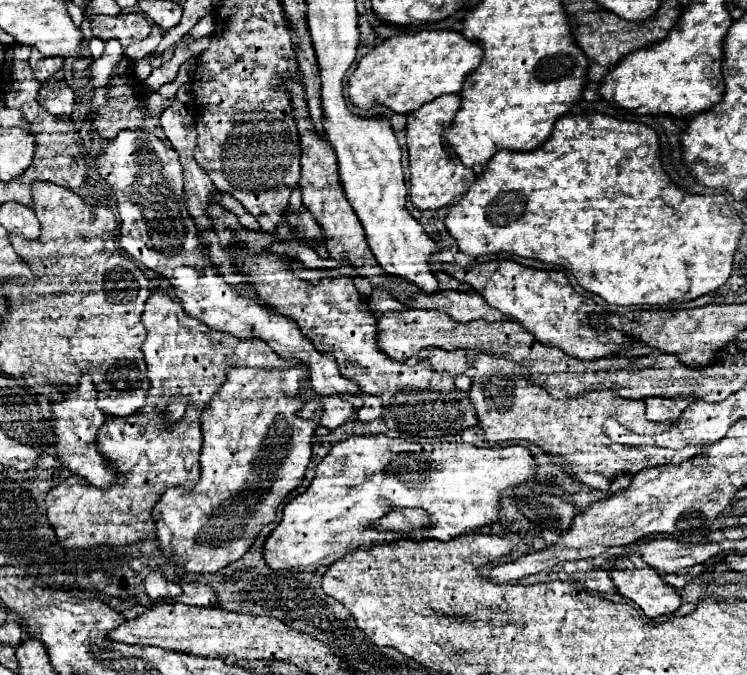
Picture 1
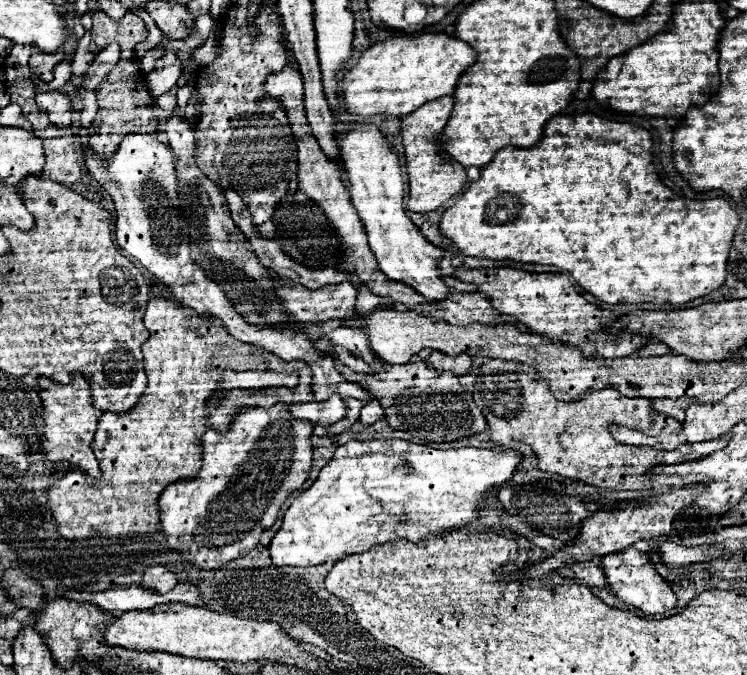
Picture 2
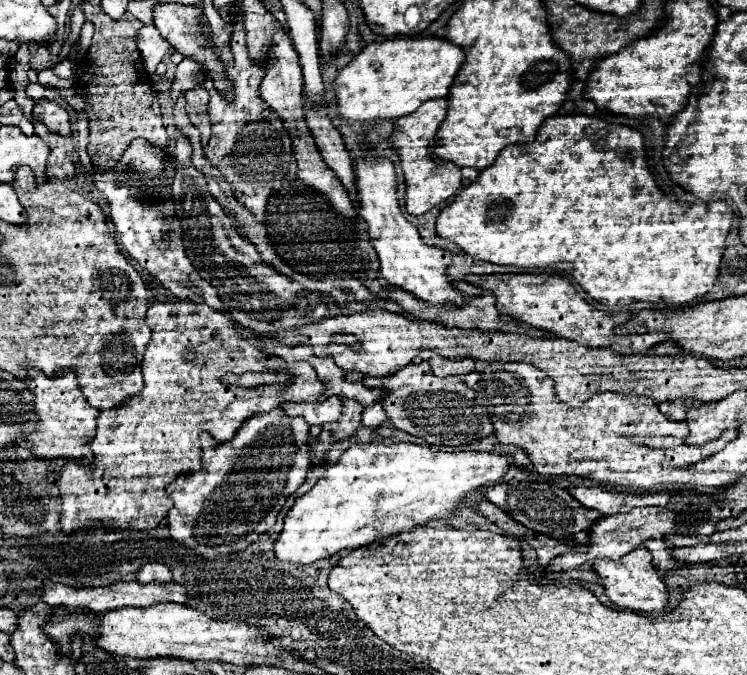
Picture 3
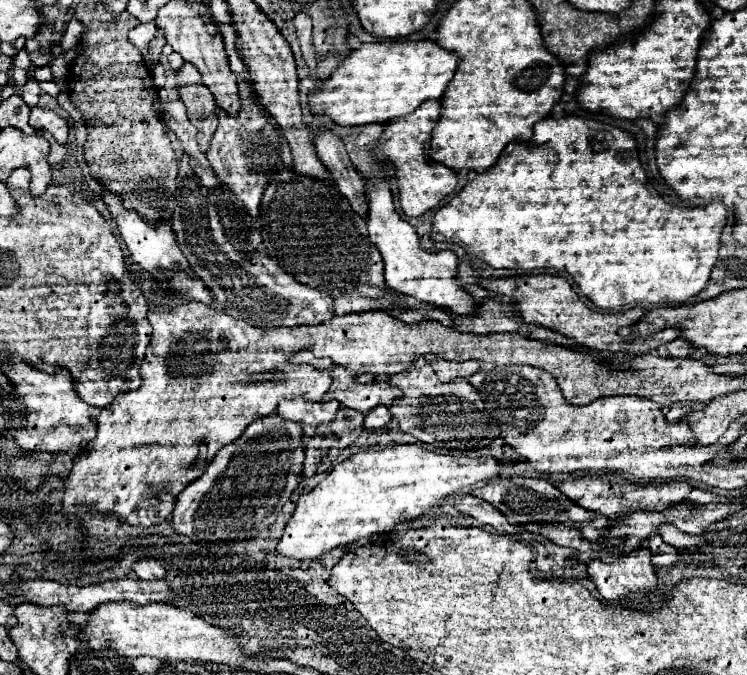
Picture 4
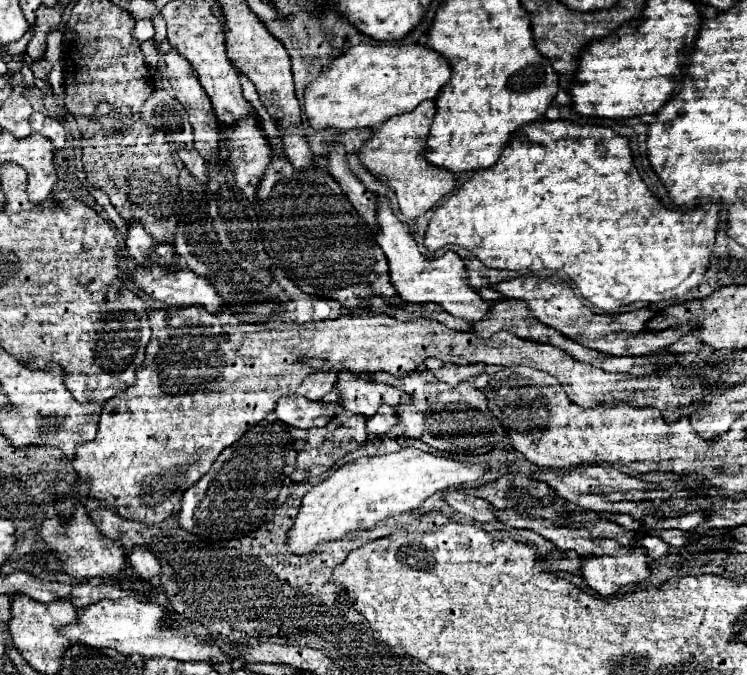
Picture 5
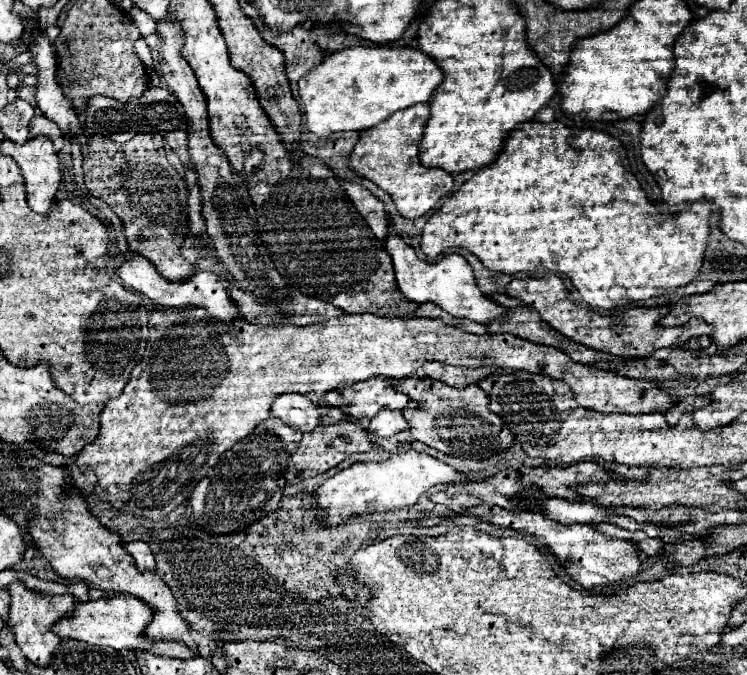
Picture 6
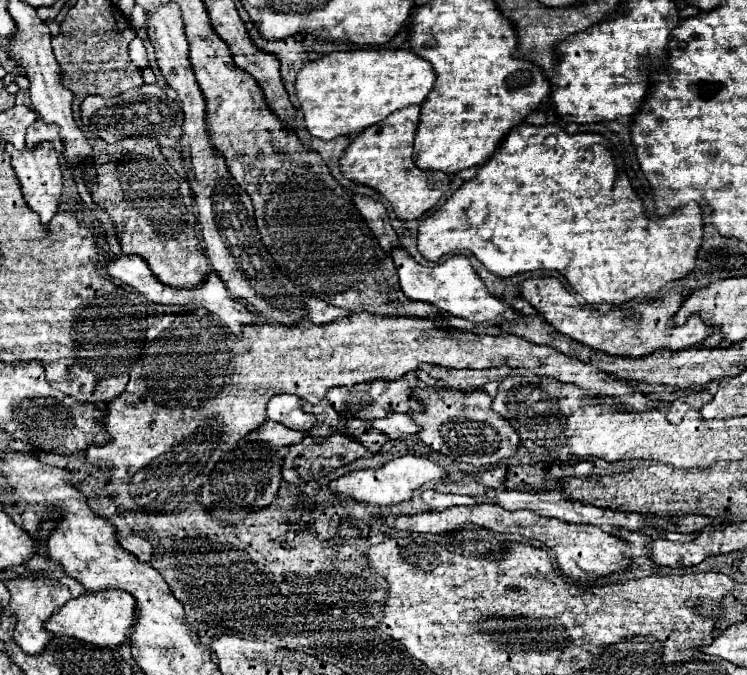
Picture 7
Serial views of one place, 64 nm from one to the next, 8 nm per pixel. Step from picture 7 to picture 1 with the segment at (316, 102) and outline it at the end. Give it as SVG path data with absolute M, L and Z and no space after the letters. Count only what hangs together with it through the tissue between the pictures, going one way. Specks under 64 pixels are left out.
M418 30L408 36L398 34L360 58L356 70L348 76L348 98L360 110L386 106L396 114L410 114L438 96L458 94L480 58L480 46L460 36L460 32Z

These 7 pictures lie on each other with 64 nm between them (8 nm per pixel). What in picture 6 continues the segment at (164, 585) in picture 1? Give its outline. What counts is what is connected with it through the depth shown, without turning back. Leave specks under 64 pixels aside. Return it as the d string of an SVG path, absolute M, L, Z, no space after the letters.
M132 540L132 542L126 542L124 548L134 556L136 566L140 568L140 572L144 572L144 570L156 572L156 562L154 562L152 550L150 550L150 546L148 546L144 540Z

